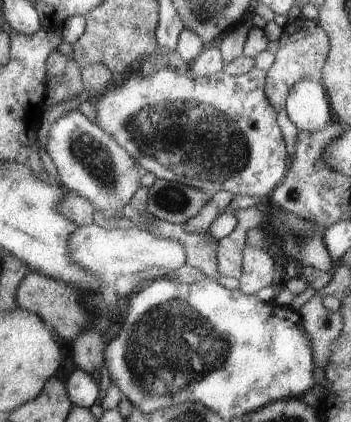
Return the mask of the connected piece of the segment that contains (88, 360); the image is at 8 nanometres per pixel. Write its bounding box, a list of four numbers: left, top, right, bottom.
[72,329,108,372]

